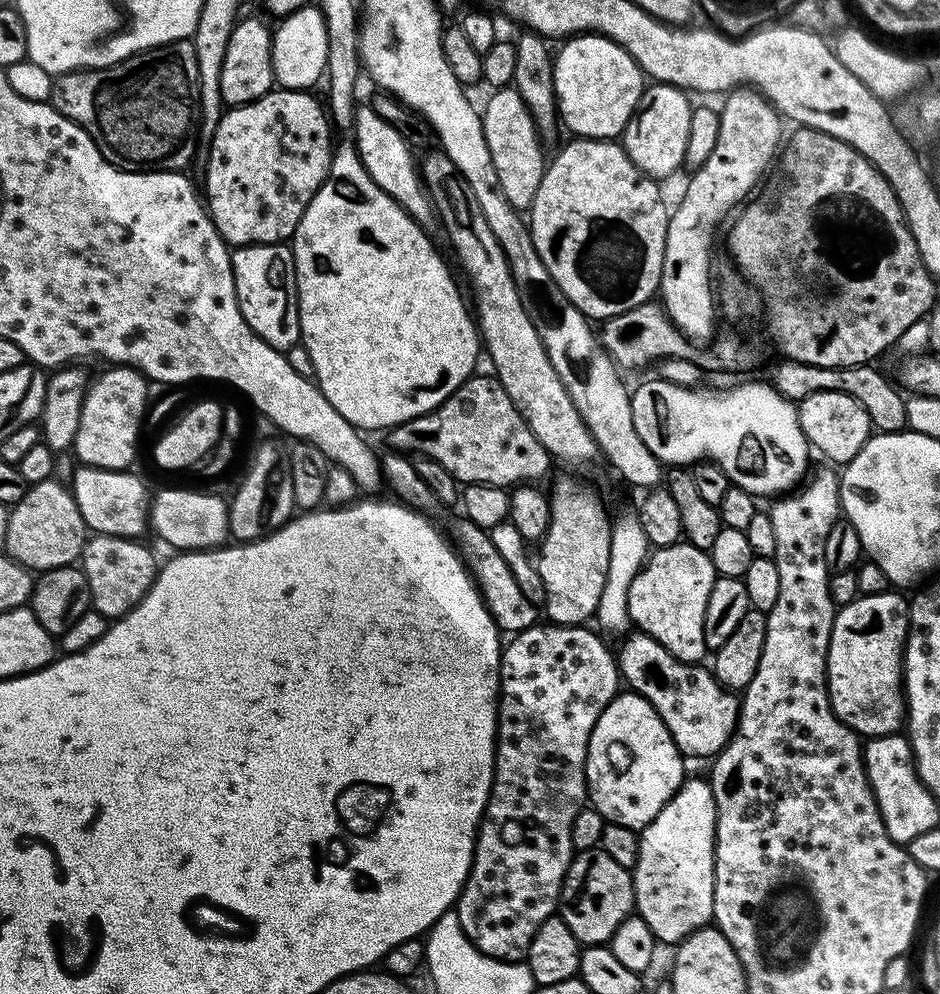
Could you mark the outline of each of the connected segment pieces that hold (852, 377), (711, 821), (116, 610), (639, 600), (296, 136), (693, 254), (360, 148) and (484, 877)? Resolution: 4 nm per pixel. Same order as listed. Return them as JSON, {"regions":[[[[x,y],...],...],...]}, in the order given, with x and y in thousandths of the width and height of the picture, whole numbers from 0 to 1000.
{"regions":[[[[831,361],[819,374],[818,383],[821,388],[829,392],[835,399],[844,404],[850,404],[864,394],[874,391],[889,391],[893,394],[904,395],[910,402],[919,408],[922,415],[928,421],[929,432],[936,435],[961,435],[966,431],[966,411],[963,399],[959,399],[956,394],[931,371],[931,367],[919,367],[917,369],[870,369],[845,362]]],[[[729,784],[717,801],[709,807],[705,815],[680,838],[680,842],[681,858],[679,859],[679,867],[676,873],[671,874],[672,894],[677,900],[674,913],[680,922],[685,925],[687,932],[691,932],[691,936],[698,941],[698,945],[703,951],[712,950],[712,952],[718,952],[722,950],[723,947],[730,945],[735,938],[740,938],[741,935],[759,929],[757,916],[760,915],[760,891],[762,890],[760,887],[760,867],[762,866],[762,808],[760,807],[756,788],[754,788],[752,784]]],[[[99,538],[90,546],[87,570],[96,586],[98,612],[116,622],[137,616],[160,594],[166,584],[166,559],[148,542],[132,539]]],[[[735,545],[698,551],[668,591],[668,623],[680,635],[694,640],[723,664],[748,665],[751,606],[763,581],[757,560]]],[[[298,89],[284,93],[279,99],[274,99],[265,105],[252,105],[244,108],[238,116],[234,118],[230,133],[223,142],[226,151],[221,155],[221,197],[219,193],[219,208],[222,217],[226,218],[228,227],[239,245],[251,249],[261,249],[263,245],[301,245],[310,242],[311,237],[317,231],[317,223],[326,215],[328,205],[334,199],[335,193],[345,185],[352,170],[352,161],[355,150],[353,141],[354,126],[351,124],[350,114],[346,106],[332,98],[333,94],[328,91],[316,91],[313,89]]],[[[803,88],[782,89],[771,100],[765,112],[763,146],[751,163],[735,174],[732,190],[720,200],[710,225],[700,296],[716,326],[733,341],[756,341],[761,335],[762,298],[756,271],[759,232],[785,201],[801,189],[826,151],[829,152],[834,124],[829,110]]],[[[394,107],[378,110],[377,144],[380,155],[383,157],[387,169],[394,179],[412,196],[416,197],[434,212],[435,217],[448,227],[455,227],[462,221],[460,198],[451,187],[447,176],[444,158],[438,158],[435,142],[420,129],[415,127]]],[[[570,626],[564,632],[555,633],[544,641],[545,644],[535,649],[532,657],[532,691],[528,705],[528,772],[523,775],[523,794],[519,800],[519,809],[515,812],[515,821],[506,835],[506,854],[502,860],[502,870],[488,902],[483,910],[487,920],[487,928],[491,928],[491,936],[502,951],[523,967],[553,966],[562,960],[564,948],[568,948],[568,940],[572,940],[572,932],[581,928],[581,924],[593,921],[596,907],[596,896],[604,873],[609,870],[611,854],[609,851],[609,836],[611,823],[623,811],[626,805],[624,783],[621,772],[624,769],[624,755],[629,736],[632,734],[634,723],[643,712],[654,702],[662,688],[656,661],[626,633],[626,630],[591,628],[586,626]]]]}

